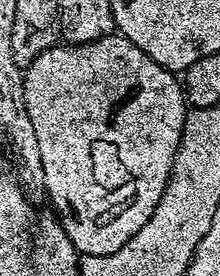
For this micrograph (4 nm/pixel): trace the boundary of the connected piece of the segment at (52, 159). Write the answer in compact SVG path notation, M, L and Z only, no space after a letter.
M113 34L106 38L98 38L89 44L64 44L46 50L28 65L24 73L24 109L30 114L30 126L34 126L34 138L38 138L38 154L42 154L42 187L48 191L51 211L55 213L60 225L66 230L70 242L74 242L76 251L81 257L105 256L114 254L114 250L122 250L146 222L150 222L150 214L158 206L162 194L168 185L168 179L174 166L176 151L180 145L180 132L184 129L186 101L184 89L177 73L167 72L158 62L154 62L138 46L130 43L126 37Z

